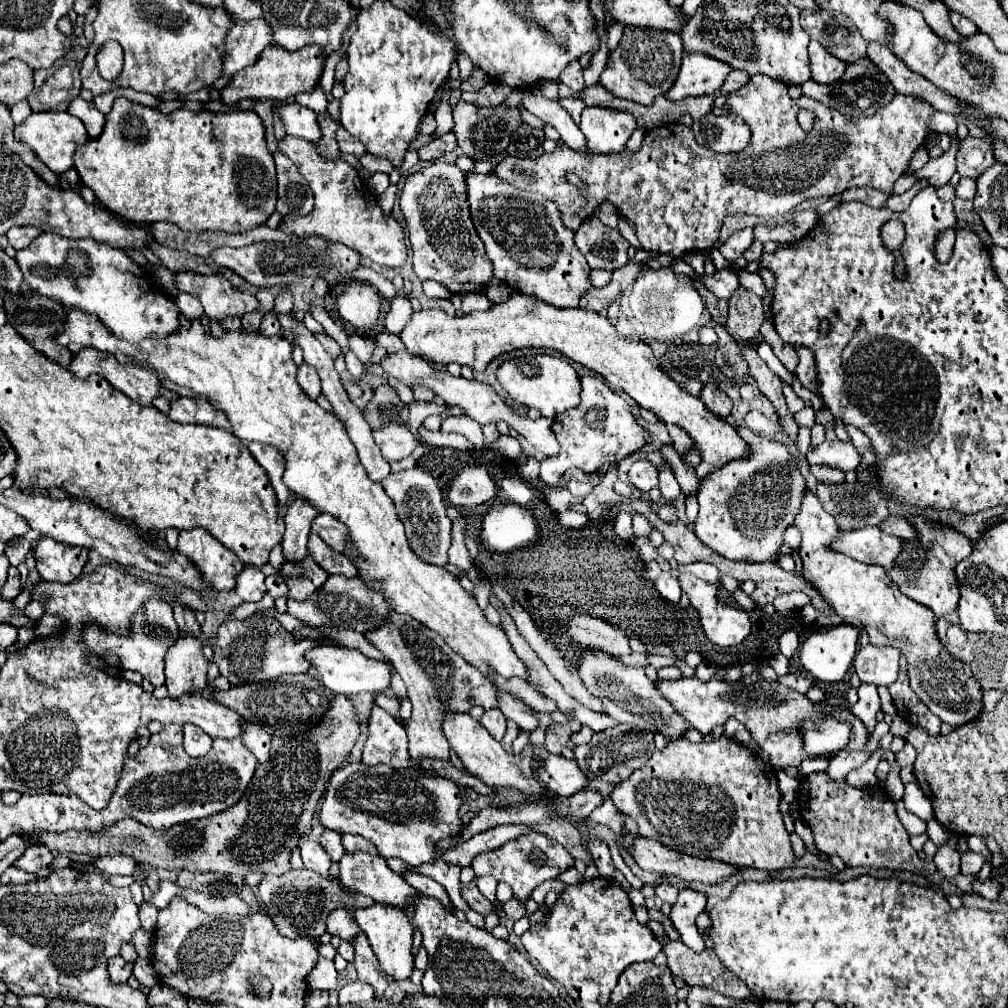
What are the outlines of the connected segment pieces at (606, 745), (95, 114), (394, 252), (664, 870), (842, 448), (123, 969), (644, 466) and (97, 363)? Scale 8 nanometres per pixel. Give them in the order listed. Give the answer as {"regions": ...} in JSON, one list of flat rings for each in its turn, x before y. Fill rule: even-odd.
{"regions":[[[616,725,602,733,594,733,592,741,574,749,574,759,588,779,600,779,608,783,620,783,628,779,638,767,642,767,654,753,654,735,648,731,636,731,630,725]],[[74,99,68,107,68,113,78,117,84,125,86,125,86,131,88,131,88,137,90,139,96,139,100,137,102,129,104,129,104,115,94,107,92,101,84,101,84,99]],[[286,137,278,143,278,149,290,157,290,161,298,167,298,171,308,181,314,193,314,209,306,217,284,217,280,227,288,235,298,237,324,237,332,243,344,243,356,249,360,255,370,257,374,263,384,267,400,267,406,259,406,243,404,229,394,217,386,217,368,191,362,187,362,179,354,171,350,163,344,159,324,159,318,155,316,145,312,141,304,141,300,137]],[[640,835,634,837,628,847,628,853,640,869,654,871,660,875,674,875,684,881,702,881,708,885,720,883,738,871,736,867,724,865,722,861,682,855,678,851,668,849,666,845,660,845,658,841]],[[826,439,820,447,810,449,806,455,808,455,810,465,822,465,824,463,824,465,838,467,842,471,856,469,862,461,856,447,850,441,844,443,840,439]],[[120,955,112,957,108,961,108,973,114,983,126,983,128,977,132,975,132,963,126,963]],[[642,459,642,461,632,463,632,467,628,471,628,479,636,489,648,493,650,489,658,487,658,469,650,461]],[[84,347,78,351,68,371,80,379,86,379,88,375,100,375,114,389,140,405,150,405,152,399,160,395,160,381,152,369,140,365,122,365,114,355,94,347]]]}

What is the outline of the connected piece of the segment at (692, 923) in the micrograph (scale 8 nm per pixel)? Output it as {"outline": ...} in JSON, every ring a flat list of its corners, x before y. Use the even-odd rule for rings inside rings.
{"outline":[[682,889,678,901,672,907,670,919,682,937,682,943,694,951,704,949,704,935,696,927,696,917,706,909,706,895,692,889]]}

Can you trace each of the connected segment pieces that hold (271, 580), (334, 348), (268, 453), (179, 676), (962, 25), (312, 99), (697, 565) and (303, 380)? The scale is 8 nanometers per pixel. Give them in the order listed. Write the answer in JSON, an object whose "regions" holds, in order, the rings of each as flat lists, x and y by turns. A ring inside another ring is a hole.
{"regions":[[[270,575,266,577,265,584,267,588,267,594,273,597,274,599,278,597,288,598,288,587,284,582,281,582,278,579,277,575]],[[316,333,316,339,322,343,322,347,324,347,332,357,336,357,336,355,340,353,340,347,338,347,338,343,336,343,332,337,328,337,328,335,324,335,324,333]],[[250,443,248,449,250,449,252,457,258,461,258,465,264,467,264,471,268,473,268,479,278,497,278,505,286,505,286,501,290,497,290,489,282,481,282,473,284,473,284,465,286,465,284,453,280,453,276,447,268,447,264,443]],[[182,637,166,653,166,689,170,697,186,691,204,691,208,661,196,637]],[[950,11,950,21,952,21,954,29,956,29,958,33,962,33,964,37,972,37,972,35,976,35,976,33,978,33,976,25,974,25,968,17,964,17,964,15,956,13,956,11]],[[316,87,316,89,308,91,308,93,300,93,300,95,296,95,296,101,298,101,300,105,312,109,314,113,324,113,324,111,326,111,326,105,328,105,326,95,322,93,320,87]],[[694,561,694,563,686,565,686,571,690,571,692,575,696,575,702,581,708,581,708,583,716,583,720,579,720,571,706,561]],[[302,363,302,365,298,367,296,379,298,379,298,385,306,391,306,395,308,395,310,399,316,399,316,397,320,395,320,379,318,379,316,369,312,369,310,365]]]}

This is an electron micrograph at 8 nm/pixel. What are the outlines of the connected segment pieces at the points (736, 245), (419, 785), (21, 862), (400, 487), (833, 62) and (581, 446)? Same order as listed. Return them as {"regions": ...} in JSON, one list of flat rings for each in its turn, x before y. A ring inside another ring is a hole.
{"regions":[[[746,227,746,229,734,233,726,243,722,243,720,245,720,253,728,261,736,261,752,245,752,241,754,241,754,231,752,231,752,227]],[[352,763,332,773,326,799,320,807,320,821,326,829,338,833,356,833,370,839,382,857,400,857,406,863,418,867,422,863,434,863,442,857,438,843,452,839,464,829,458,809,462,805,460,789,454,781,424,775,406,769,392,769,388,765,368,767]],[[28,847,25,853,14,863,16,869,21,869,28,873,36,873,42,867,48,867,54,859,54,853,48,851,46,847]],[[420,467,406,469,400,473,390,473,382,481,384,491,396,505,396,513,400,521,404,523,408,543,412,551,422,559,428,561,430,565,446,565,448,563,448,547,450,547,450,527,452,521,446,515,446,505,442,497,442,489,438,487,436,479,422,471]],[[810,41,810,63,812,63,812,79,816,83,828,85,842,77,846,63,836,59,832,53,828,53,818,41]],[[582,377,582,403,568,409,554,419,554,433,562,449,558,457,541,461,539,477,550,487,560,485,560,477,566,469,578,467,584,473,594,473,604,463,620,463,622,459,634,455,650,441,650,431,634,419,630,405,614,393,600,377]]]}

